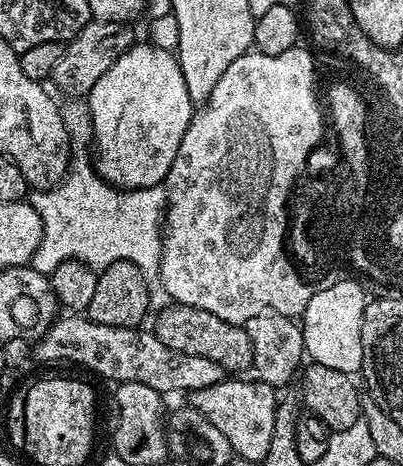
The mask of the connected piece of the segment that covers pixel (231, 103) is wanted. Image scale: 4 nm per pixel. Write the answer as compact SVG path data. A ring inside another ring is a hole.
M302 45L289 48L289 52L281 52L281 56L265 56L258 52L248 52L237 56L221 80L217 80L213 92L209 92L207 101L196 109L191 118L189 128L181 140L181 148L177 148L177 156L173 160L173 168L169 168L165 189L167 191L167 204L165 207L165 225L162 227L163 251L159 261L157 277L160 278L164 290L178 305L186 305L201 308L202 311L212 312L221 320L229 323L237 323L245 326L255 316L263 313L281 314L287 317L300 317L313 298L311 290L299 282L299 278L291 275L291 266L283 262L283 254L279 251L279 234L283 234L283 194L287 193L288 183L295 171L299 169L299 163L303 156L311 148L311 142L315 142L319 134L319 115L316 113L315 103L311 102L311 88L317 81L315 75L315 62L311 54L303 50Z

